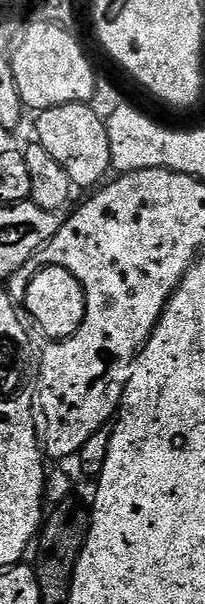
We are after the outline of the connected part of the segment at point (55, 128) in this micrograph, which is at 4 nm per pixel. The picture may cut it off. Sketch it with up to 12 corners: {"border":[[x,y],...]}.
{"border":[[90,104],[42,110],[37,144],[76,190],[112,172],[107,122]]}

